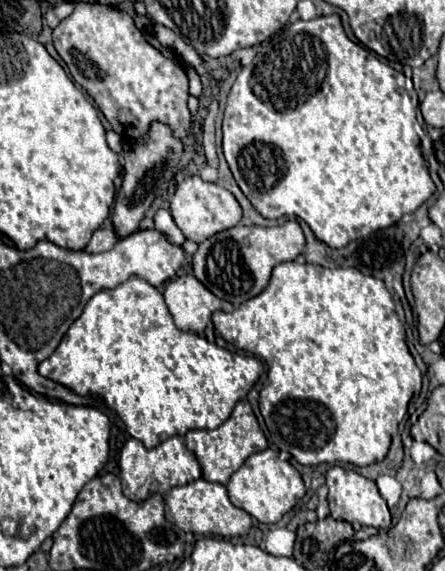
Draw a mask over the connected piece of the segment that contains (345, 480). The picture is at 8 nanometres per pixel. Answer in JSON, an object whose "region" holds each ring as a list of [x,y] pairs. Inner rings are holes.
{"region":[[[333,466],[327,472],[327,488],[329,488],[329,510],[335,520],[345,520],[345,522],[359,522],[361,526],[373,526],[373,528],[389,528],[391,526],[391,513],[385,500],[381,498],[377,486],[373,480],[357,474],[355,470],[347,470],[341,466]]]}

